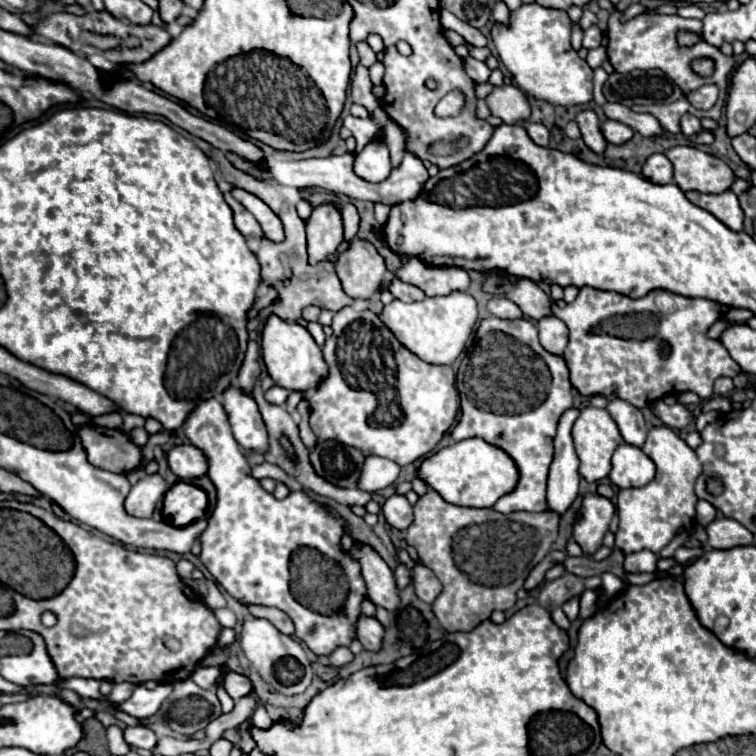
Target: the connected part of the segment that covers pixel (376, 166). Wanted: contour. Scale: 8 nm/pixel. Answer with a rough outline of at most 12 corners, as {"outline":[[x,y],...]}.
{"outline":[[384,139],[370,141],[354,161],[354,173],[370,183],[390,175]]}

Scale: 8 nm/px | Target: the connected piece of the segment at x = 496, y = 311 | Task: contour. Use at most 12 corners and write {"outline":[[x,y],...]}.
{"outline":[[506,297],[488,301],[488,311],[500,319],[518,319],[522,311]]}

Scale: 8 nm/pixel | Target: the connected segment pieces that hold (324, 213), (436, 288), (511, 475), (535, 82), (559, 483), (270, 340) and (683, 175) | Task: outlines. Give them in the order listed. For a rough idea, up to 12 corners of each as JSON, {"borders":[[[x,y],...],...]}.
{"borders":[[[314,207],[306,221],[312,265],[344,239],[340,209]],[[420,257],[404,259],[394,277],[416,285],[428,297],[466,291],[462,267],[436,267]],[[478,437],[424,459],[418,475],[448,503],[492,507],[518,465]],[[510,11],[490,35],[512,83],[566,107],[592,101],[592,69],[566,11]],[[568,409],[554,437],[546,505],[564,515],[578,495],[578,455]],[[270,315],[262,359],[276,385],[308,391],[326,377],[300,323]],[[672,147],[682,191],[722,193],[736,179],[724,161],[696,147]]]}

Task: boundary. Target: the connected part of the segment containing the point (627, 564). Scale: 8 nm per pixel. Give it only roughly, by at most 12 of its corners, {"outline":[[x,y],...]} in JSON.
{"outline":[[644,549],[628,553],[628,573],[654,573],[658,557]]}

